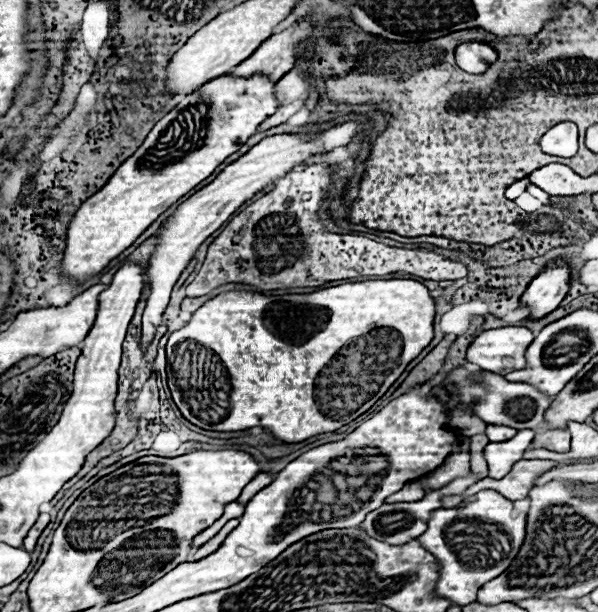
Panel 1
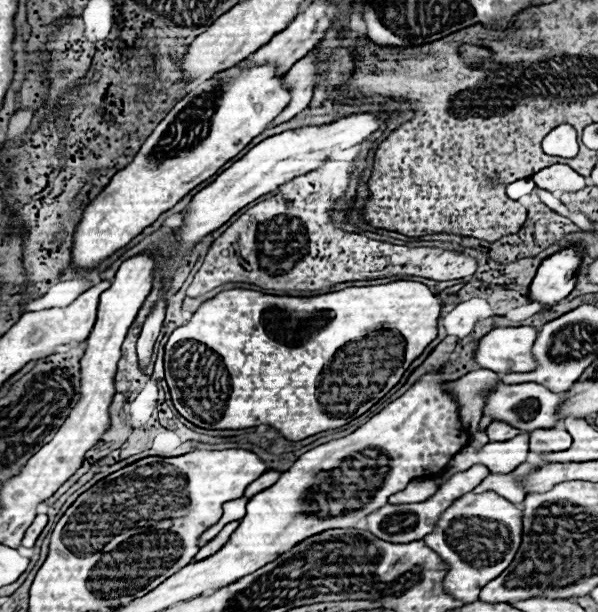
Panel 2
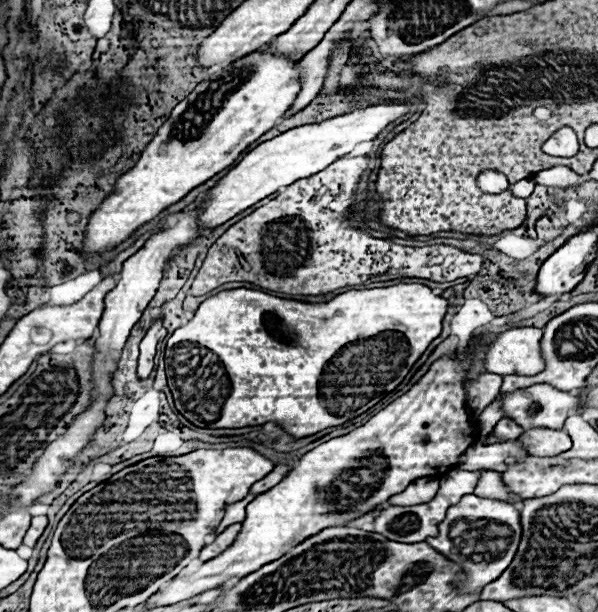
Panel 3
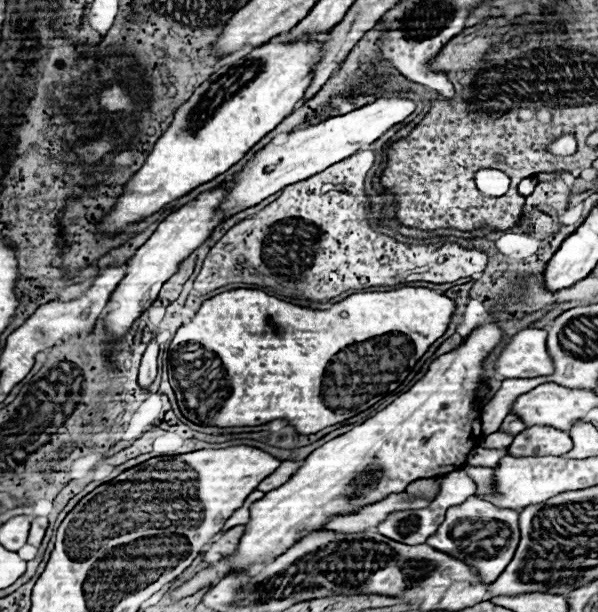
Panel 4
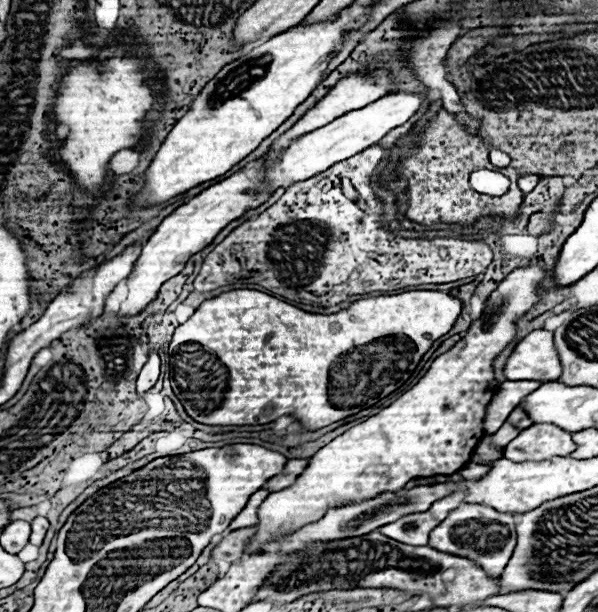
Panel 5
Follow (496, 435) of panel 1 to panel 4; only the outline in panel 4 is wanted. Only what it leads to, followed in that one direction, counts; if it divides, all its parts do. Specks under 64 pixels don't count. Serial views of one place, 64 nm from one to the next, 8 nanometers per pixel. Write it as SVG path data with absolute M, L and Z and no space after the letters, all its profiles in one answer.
M508 414L508 418L504 418L500 430L508 430L508 434L516 436L516 434L520 434L520 430L524 430L524 428L526 428L526 424L524 424L516 414Z

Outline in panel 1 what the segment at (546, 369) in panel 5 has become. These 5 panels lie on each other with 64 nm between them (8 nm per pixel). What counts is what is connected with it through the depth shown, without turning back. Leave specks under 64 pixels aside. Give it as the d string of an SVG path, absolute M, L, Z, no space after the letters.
M524 326L484 330L468 348L468 362L494 374L510 374L526 368L526 350L534 334Z

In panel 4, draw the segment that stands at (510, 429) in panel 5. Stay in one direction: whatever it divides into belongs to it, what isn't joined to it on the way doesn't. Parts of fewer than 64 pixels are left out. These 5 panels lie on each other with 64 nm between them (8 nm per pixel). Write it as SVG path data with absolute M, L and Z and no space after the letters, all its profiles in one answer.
M498 430L496 434L488 434L484 436L484 440L480 442L482 448L506 448L512 442L512 434L506 434L502 430Z

